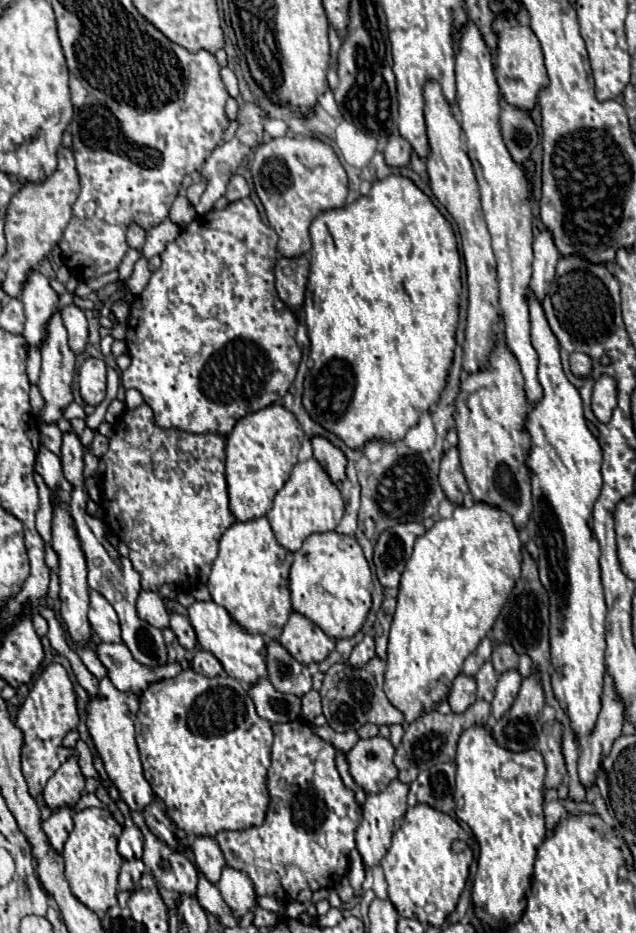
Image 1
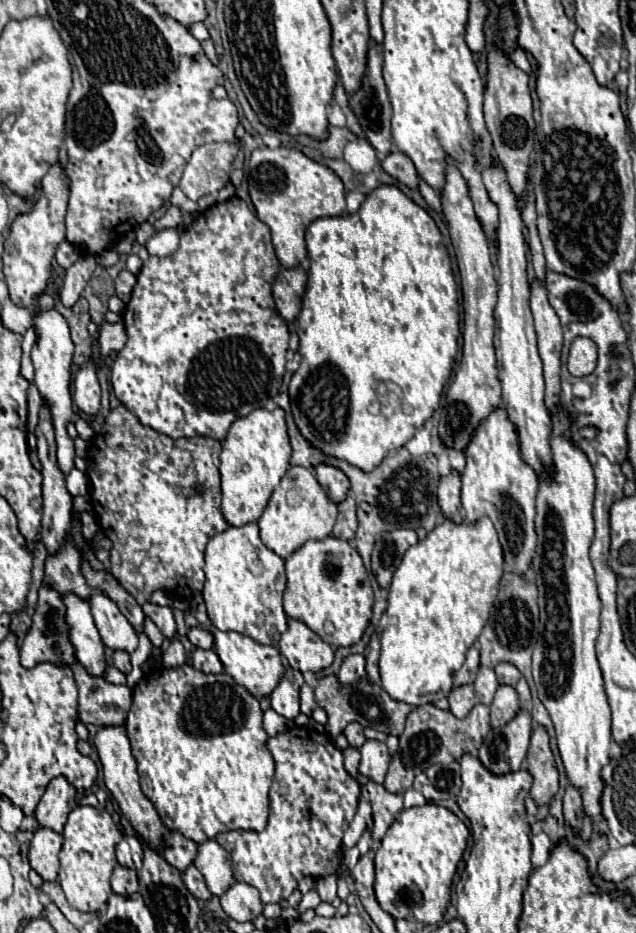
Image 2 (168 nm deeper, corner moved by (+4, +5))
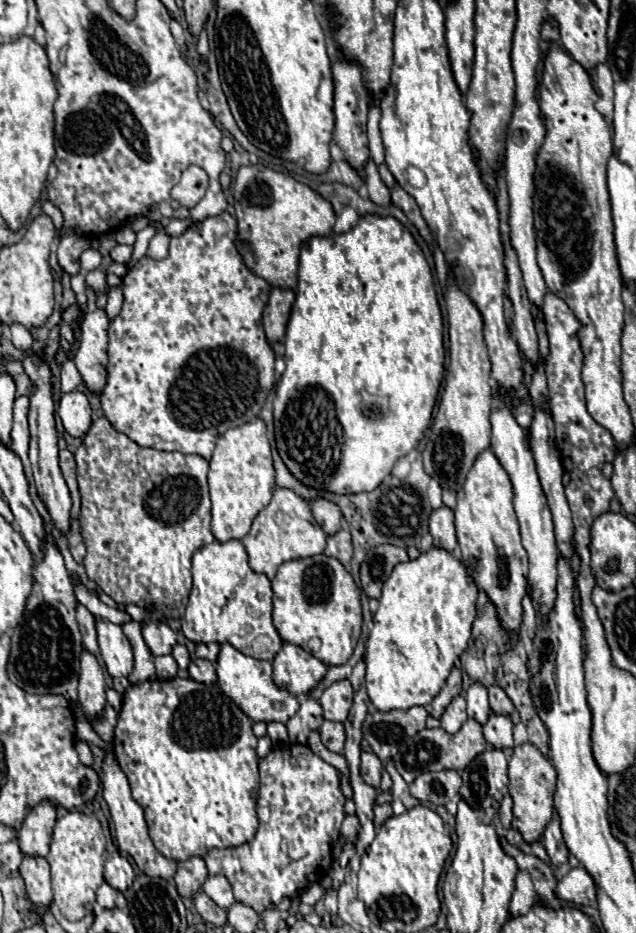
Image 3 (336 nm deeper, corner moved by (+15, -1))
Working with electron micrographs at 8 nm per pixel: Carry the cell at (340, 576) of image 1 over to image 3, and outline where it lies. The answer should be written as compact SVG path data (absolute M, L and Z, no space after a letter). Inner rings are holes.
M326 555L286 561L272 579L272 621L282 641L300 645L324 665L342 665L350 659L362 633L360 589L340 561Z

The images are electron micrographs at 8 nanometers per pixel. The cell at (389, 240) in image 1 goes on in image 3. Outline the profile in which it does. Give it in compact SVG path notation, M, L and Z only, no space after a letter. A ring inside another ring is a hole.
M366 213L358 219L358 223L348 231L340 235L314 235L308 241L302 243L300 249L300 267L298 267L298 293L294 301L292 315L286 329L286 371L282 373L282 379L276 385L276 397L274 397L274 427L276 427L276 445L280 451L282 461L292 471L294 477L298 477L304 485L316 487L316 489L328 489L334 493L360 493L360 491L372 491L380 485L380 481L392 471L394 463L418 447L418 441L422 439L424 431L430 425L436 395L444 377L444 345L442 345L442 313L434 289L434 279L430 265L418 245L418 241L412 237L412 233L394 217L376 217L372 213Z

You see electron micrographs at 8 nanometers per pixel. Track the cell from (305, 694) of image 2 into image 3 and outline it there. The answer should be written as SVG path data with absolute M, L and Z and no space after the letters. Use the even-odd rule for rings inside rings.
M228 643L220 645L220 653L216 659L216 673L220 689L252 719L252 721L282 721L288 723L290 717L296 715L300 707L296 697L290 695L286 689L280 689L272 681L272 665L268 661L256 661L252 657L242 655Z

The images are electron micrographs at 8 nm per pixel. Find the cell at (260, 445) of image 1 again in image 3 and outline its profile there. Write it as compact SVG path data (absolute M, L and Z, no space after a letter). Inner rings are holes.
M254 419L236 429L228 429L216 443L208 471L210 499L212 499L212 533L216 541L242 539L258 515L272 497L274 489L274 465L270 443L266 437L266 423Z

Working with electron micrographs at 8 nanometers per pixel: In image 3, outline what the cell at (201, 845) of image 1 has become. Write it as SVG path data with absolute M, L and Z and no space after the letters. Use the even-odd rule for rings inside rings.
M208 875L202 883L202 891L222 909L228 909L234 903L232 887L224 875Z

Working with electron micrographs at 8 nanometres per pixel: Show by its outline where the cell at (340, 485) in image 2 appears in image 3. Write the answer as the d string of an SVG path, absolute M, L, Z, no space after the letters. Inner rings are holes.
M312 499L310 507L312 507L314 519L324 529L326 535L332 535L340 529L342 513L340 513L340 507L334 501L330 501L330 499Z

